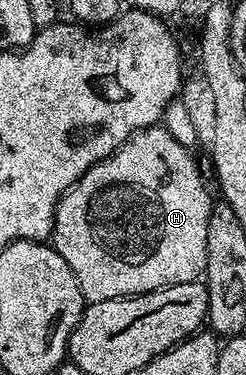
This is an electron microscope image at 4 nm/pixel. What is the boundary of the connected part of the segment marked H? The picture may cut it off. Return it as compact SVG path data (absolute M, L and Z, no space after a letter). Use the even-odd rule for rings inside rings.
M162 125L147 127L144 131L138 131L136 135L130 135L108 159L103 159L97 165L93 165L59 198L50 242L53 244L55 251L61 253L61 257L65 257L65 265L69 265L69 269L73 269L73 273L77 277L77 285L87 303L120 299L122 295L144 295L169 285L194 283L206 272L207 226L211 216L213 196L207 192L207 187L203 184L203 175L199 172L199 167L195 164L195 159L191 154L192 152L188 148L182 147L167 132L166 127Z

